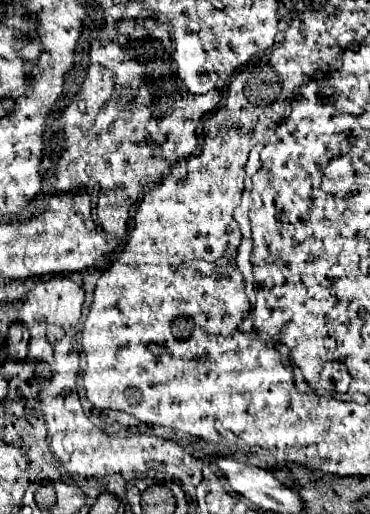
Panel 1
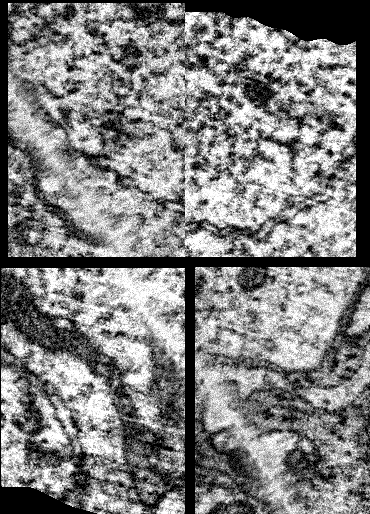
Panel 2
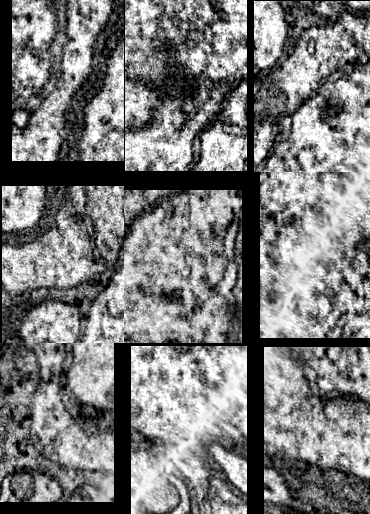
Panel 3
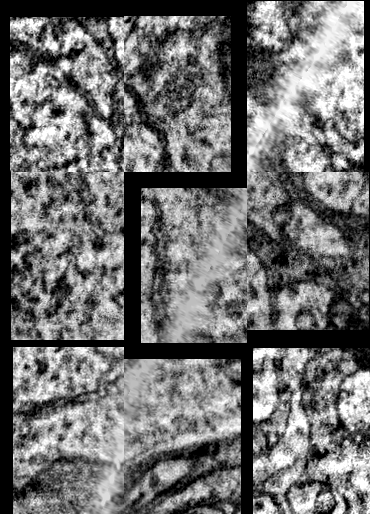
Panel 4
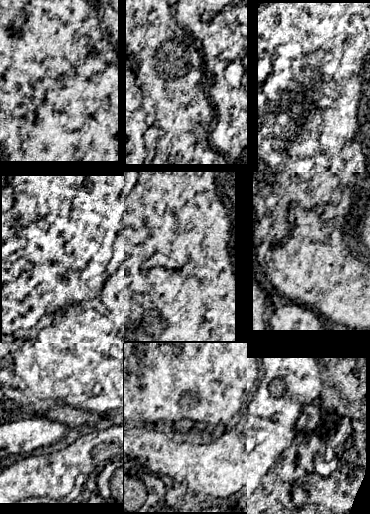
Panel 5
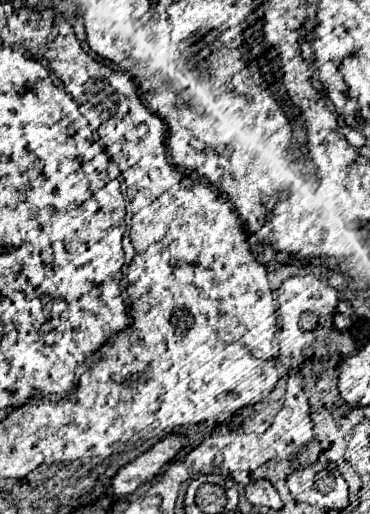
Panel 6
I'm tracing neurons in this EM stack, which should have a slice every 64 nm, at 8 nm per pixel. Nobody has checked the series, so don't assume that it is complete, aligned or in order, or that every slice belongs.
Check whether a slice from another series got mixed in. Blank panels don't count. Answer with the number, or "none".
none

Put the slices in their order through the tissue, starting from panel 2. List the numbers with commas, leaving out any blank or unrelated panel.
2, 4, 6, 3, 1, 5

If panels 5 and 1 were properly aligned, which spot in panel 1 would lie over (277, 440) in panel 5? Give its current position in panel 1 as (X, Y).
(37, 382)

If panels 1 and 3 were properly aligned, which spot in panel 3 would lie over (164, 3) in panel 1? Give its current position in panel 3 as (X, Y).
(168, 10)

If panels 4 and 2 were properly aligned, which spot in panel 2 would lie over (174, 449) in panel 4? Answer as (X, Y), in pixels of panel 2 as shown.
(355, 294)

